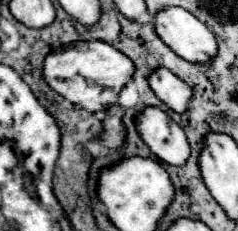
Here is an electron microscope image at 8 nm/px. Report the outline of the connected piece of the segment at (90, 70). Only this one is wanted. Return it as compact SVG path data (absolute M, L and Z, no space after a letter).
M78 41L51 50L44 59L44 81L74 105L88 111L98 111L116 105L118 93L132 77L134 63L116 47L104 41Z

